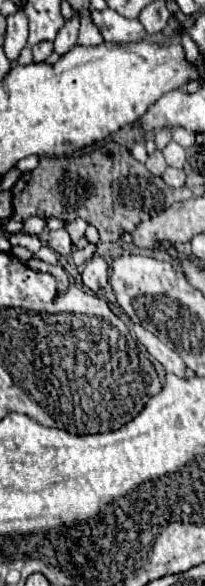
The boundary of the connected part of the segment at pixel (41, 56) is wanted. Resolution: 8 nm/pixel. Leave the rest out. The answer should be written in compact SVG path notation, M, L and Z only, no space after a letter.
M41 41L41 43L35 45L35 49L33 49L33 59L35 59L35 63L41 63L41 61L45 61L51 53L53 53L53 43L51 43L51 41Z

